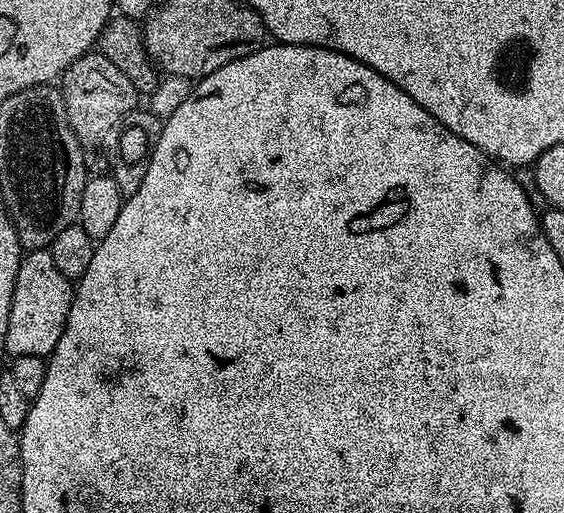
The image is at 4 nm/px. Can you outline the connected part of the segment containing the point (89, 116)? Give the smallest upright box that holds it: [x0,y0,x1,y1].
[61,52,137,171]

